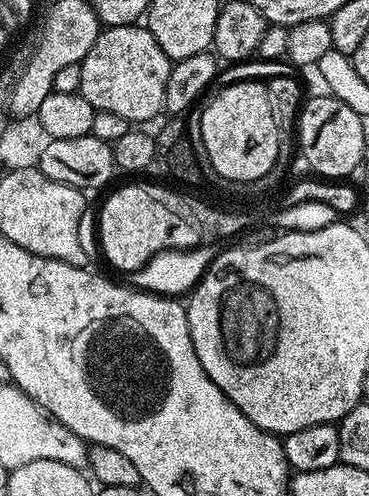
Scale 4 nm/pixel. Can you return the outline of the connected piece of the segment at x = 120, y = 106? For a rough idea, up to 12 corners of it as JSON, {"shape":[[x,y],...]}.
{"shape":[[144,25],[101,30],[79,64],[97,111],[152,119],[174,63]]}

